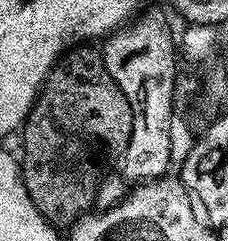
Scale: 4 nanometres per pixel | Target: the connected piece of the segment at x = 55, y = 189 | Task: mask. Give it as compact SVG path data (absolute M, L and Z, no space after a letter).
M88 44L73 48L56 63L54 69L49 72L48 79L44 81L40 97L28 114L28 121L22 127L22 169L26 192L30 192L30 200L34 200L38 212L42 212L44 219L53 224L71 224L93 209L100 182L104 175L109 173L111 166L108 165L123 155L130 140L130 104L114 76L110 76L103 53L99 49L92 49L96 48Z

